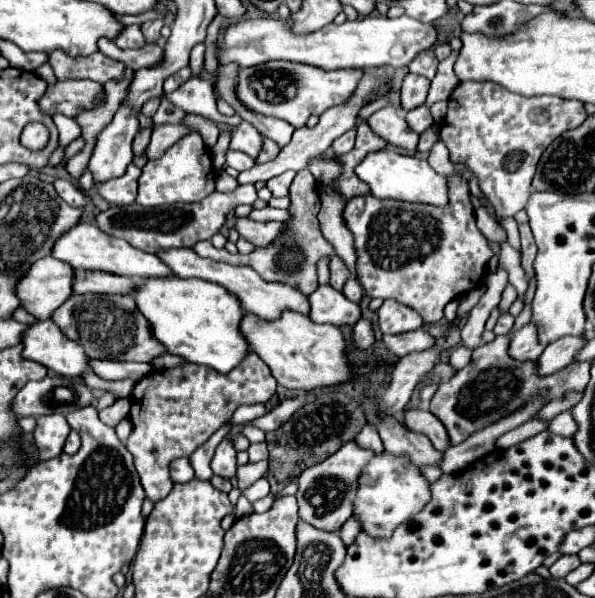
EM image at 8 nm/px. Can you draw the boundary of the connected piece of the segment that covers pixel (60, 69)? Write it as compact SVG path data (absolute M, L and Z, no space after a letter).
M52 52L50 66L58 80L82 80L90 78L94 82L106 84L108 80L124 80L126 66L117 60L104 56L102 52L94 52L90 56L68 56L66 52Z

